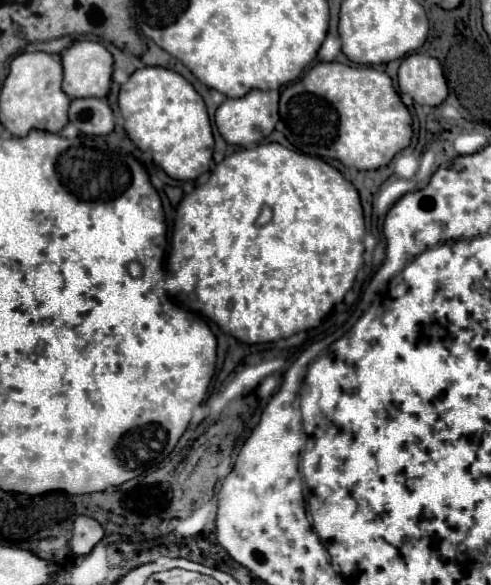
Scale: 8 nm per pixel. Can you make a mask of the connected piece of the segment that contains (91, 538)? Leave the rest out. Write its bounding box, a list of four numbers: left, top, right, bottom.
[71,517,105,555]

